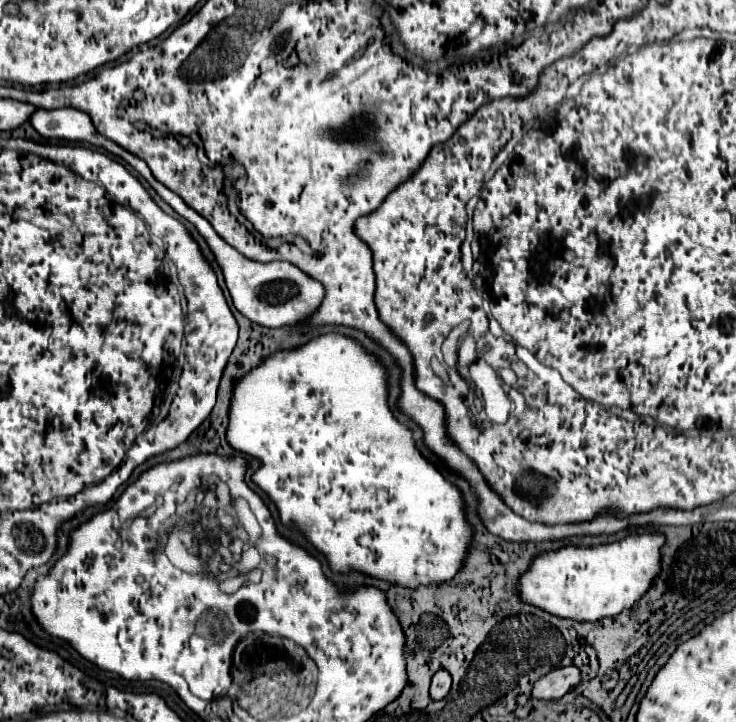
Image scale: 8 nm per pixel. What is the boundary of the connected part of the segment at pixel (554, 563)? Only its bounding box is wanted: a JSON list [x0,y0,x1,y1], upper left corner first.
[518,534,664,622]

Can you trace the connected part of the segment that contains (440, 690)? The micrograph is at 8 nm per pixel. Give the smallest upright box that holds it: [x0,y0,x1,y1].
[430,670,452,700]

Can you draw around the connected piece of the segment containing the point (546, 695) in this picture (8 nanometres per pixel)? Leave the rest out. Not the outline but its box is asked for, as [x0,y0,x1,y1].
[532,666,580,700]

